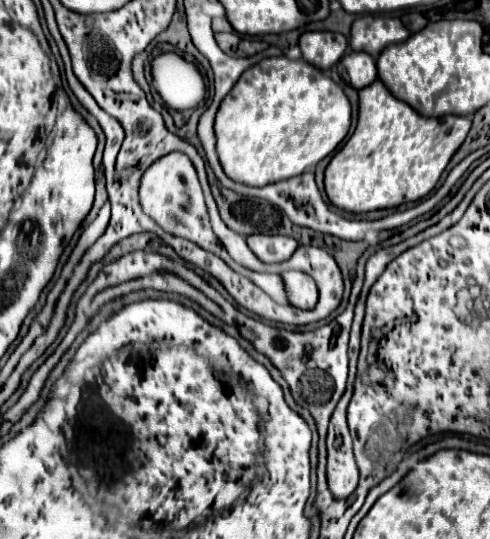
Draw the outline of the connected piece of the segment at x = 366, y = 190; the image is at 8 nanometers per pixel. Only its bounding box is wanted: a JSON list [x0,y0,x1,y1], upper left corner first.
[324,80,472,212]

